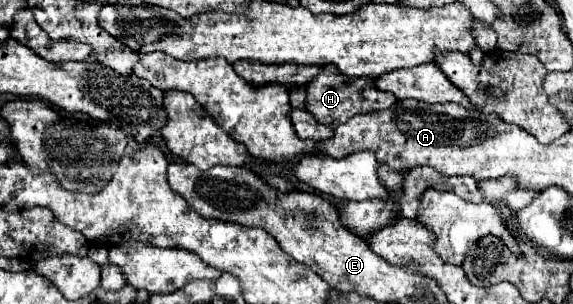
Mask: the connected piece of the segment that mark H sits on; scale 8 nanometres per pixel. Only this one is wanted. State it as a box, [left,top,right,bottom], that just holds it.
[308,64,396,128]

